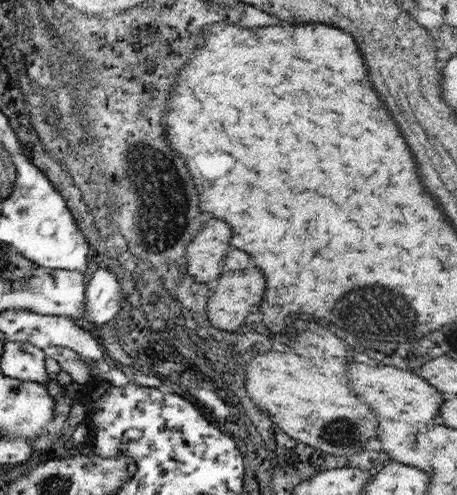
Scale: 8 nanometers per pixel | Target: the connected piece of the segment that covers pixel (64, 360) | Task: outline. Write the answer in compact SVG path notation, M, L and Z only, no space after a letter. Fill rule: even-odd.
M46 346L44 348L46 358L55 359L61 370L69 374L73 382L78 385L87 386L91 382L91 374L89 368L85 365L82 356L75 350L63 346Z

